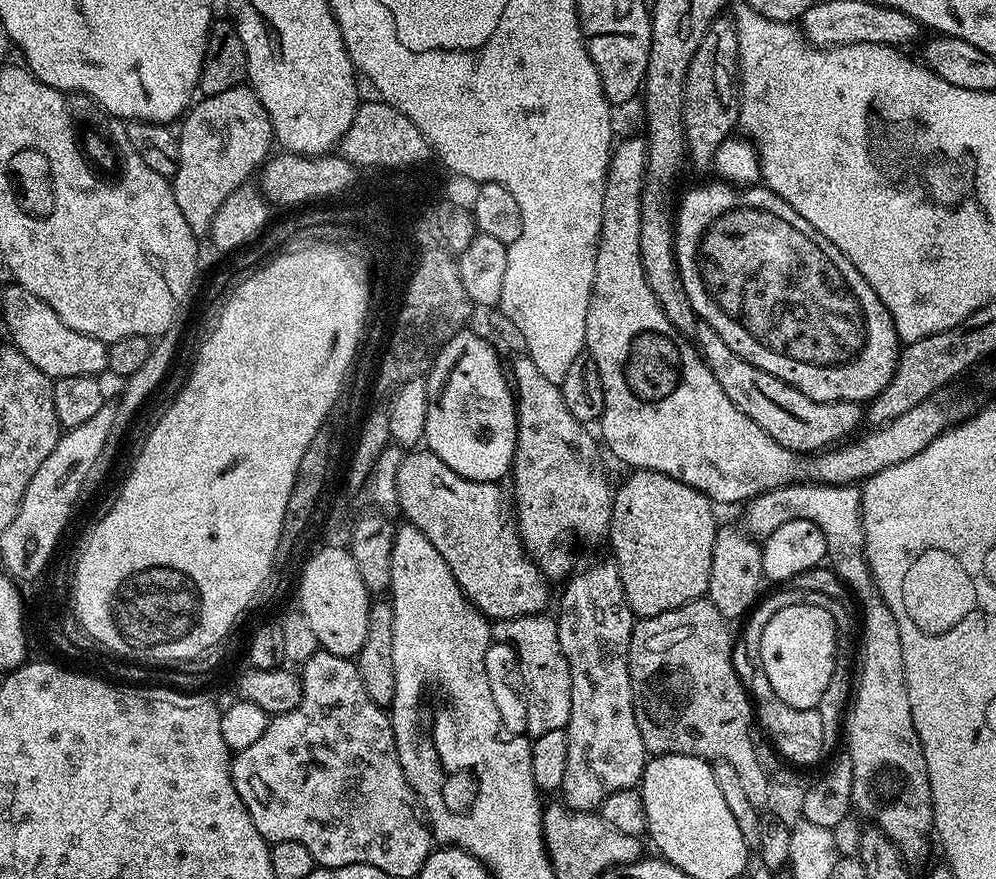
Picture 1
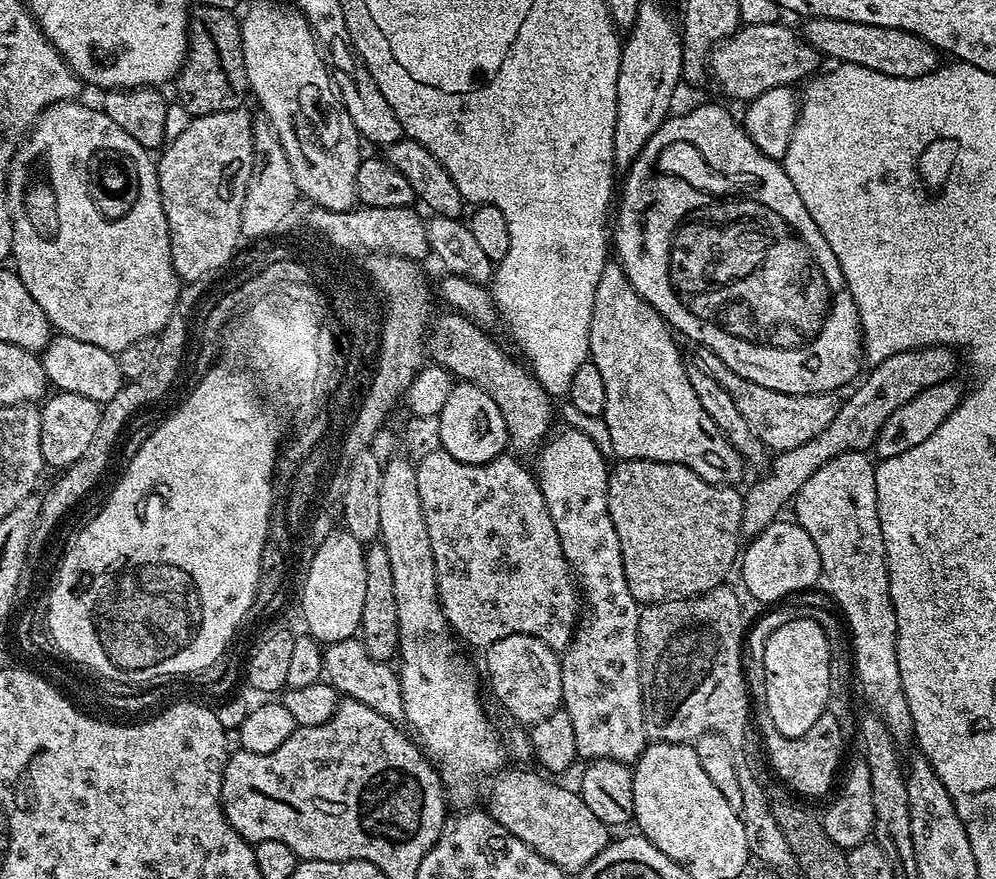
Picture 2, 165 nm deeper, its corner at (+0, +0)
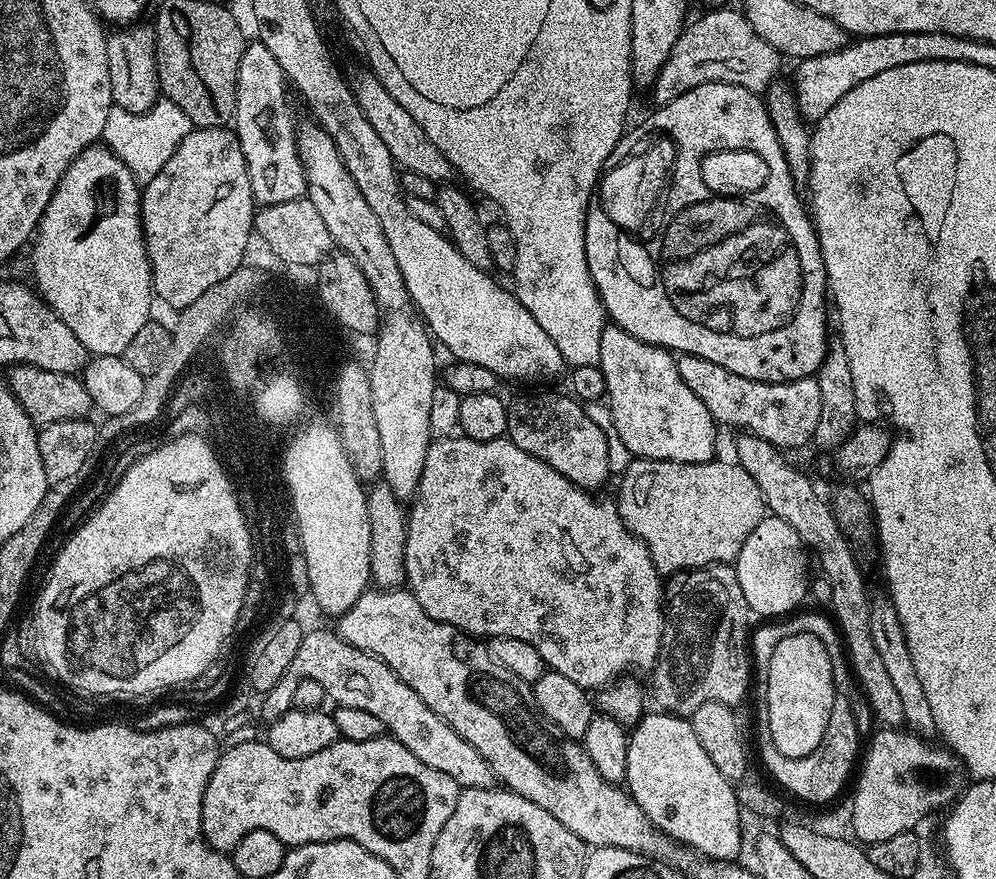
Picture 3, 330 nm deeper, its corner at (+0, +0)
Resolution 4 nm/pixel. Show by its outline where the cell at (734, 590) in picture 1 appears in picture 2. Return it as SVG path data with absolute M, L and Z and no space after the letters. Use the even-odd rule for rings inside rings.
M935 344L933 348L915 348L902 354L894 354L875 365L871 369L872 373L868 377L865 375L851 389L853 392L849 394L848 400L846 396L838 414L834 414L834 422L830 422L830 426L826 426L822 434L810 438L810 442L802 442L802 446L794 446L794 450L778 452L771 457L770 467L767 469L769 472L749 492L743 493L741 537L757 536L759 532L766 530L766 526L775 524L783 513L780 511L783 510L784 503L787 500L789 503L796 492L802 490L806 478L810 478L810 474L818 474L818 470L822 470L826 462L838 458L838 454L843 452L864 452L871 449L876 443L878 432L882 430L882 426L886 426L886 420L890 418L890 414L894 414L894 410L898 410L898 406L906 406L906 402L910 402L910 398L918 398L922 390L938 382L951 380L957 375L956 356L953 349Z

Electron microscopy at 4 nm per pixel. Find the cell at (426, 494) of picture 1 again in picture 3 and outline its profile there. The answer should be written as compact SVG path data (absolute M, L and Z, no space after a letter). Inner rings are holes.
M463 434L453 435L451 438L436 438L429 443L428 453L426 460L422 466L422 476L418 482L418 490L415 496L410 501L410 507L406 512L405 526L406 542L404 546L404 579L407 587L412 593L412 597L418 602L418 606L422 608L424 613L432 620L437 620L440 624L448 624L451 628L456 629L458 632L467 634L472 638L491 638L494 636L501 636L502 638L518 638L518 642L529 644L538 652L541 659L544 660L545 665L551 671L562 674L565 678L570 678L570 682L574 682L574 686L585 690L603 690L609 684L621 679L625 674L636 674L632 672L644 672L644 674L651 673L654 662L658 658L658 650L660 649L660 635L662 634L662 626L664 625L664 614L662 611L662 592L660 596L660 583L661 577L658 575L657 570L652 565L648 551L644 544L640 543L620 521L620 516L616 513L616 505L611 499L608 500L595 500L593 493L588 490L577 488L576 485L570 483L564 476L558 474L543 464L536 456L526 454L526 450L518 450L518 446L514 446L511 440L501 438L498 440L469 440Z

